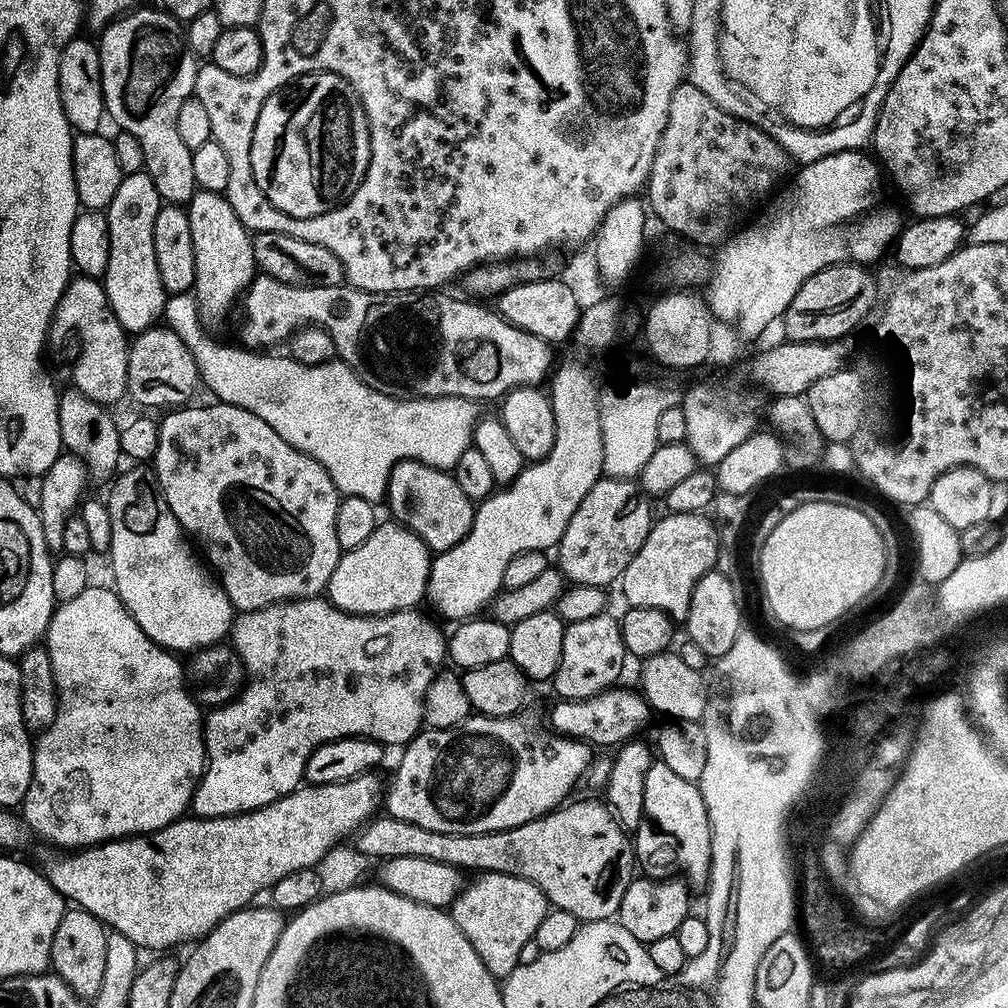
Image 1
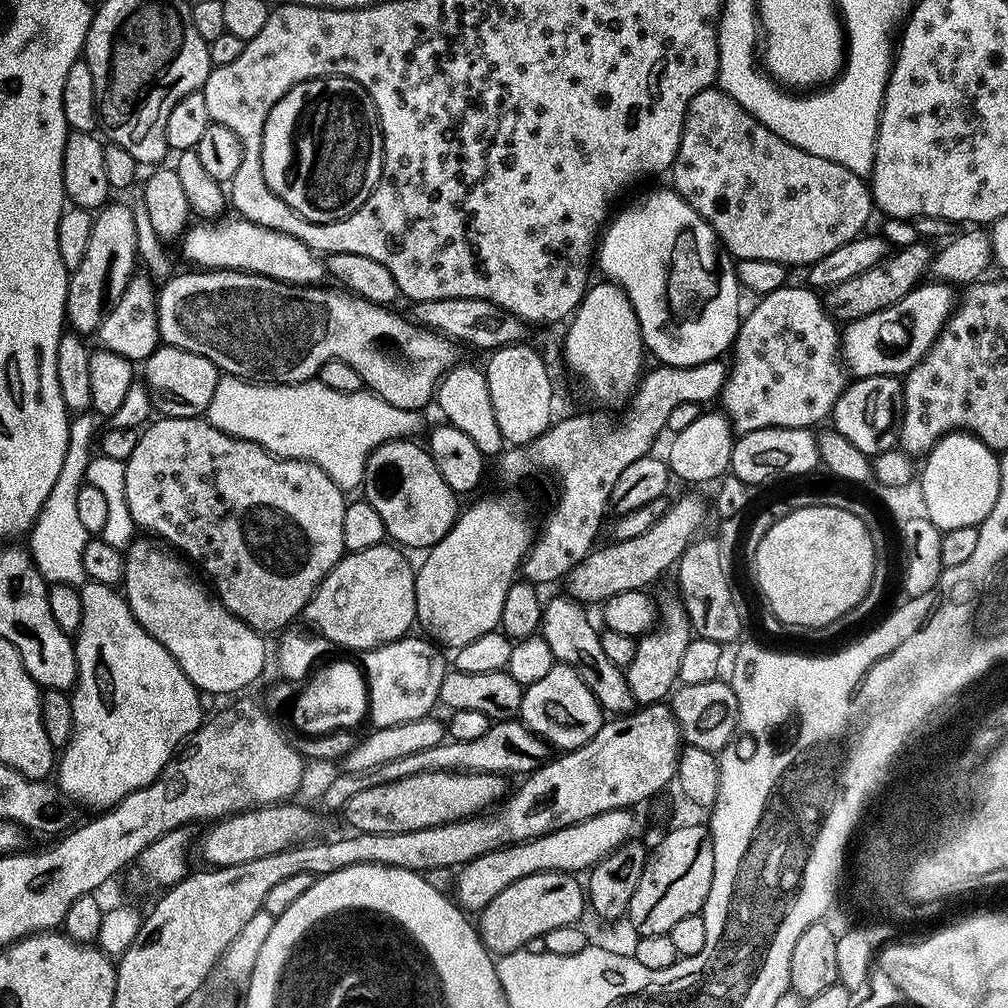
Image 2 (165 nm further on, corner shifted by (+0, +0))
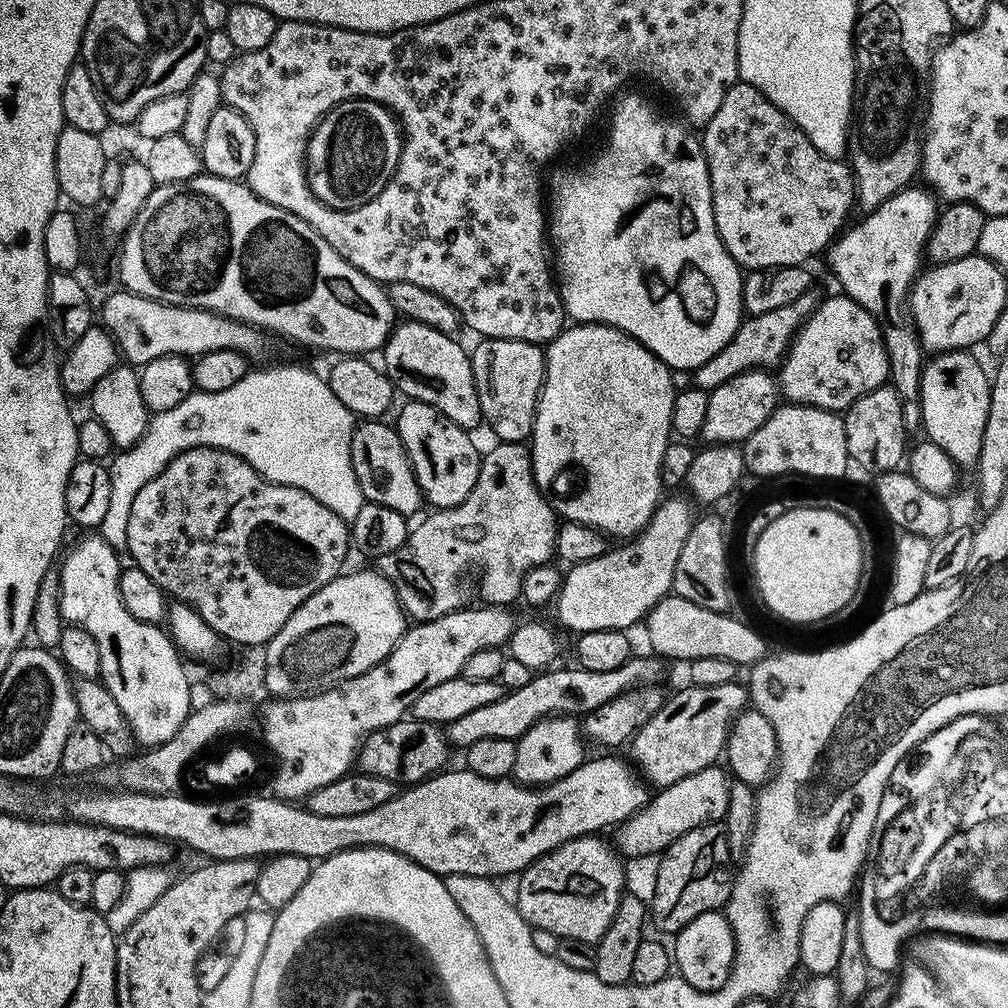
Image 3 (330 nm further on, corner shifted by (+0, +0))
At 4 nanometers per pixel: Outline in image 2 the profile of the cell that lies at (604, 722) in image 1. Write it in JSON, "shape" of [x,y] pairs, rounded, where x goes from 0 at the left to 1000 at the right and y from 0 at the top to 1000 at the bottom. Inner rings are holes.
{"shape":[[[515,713],[491,715],[485,719],[482,728],[477,732],[468,734],[444,734],[433,738],[425,744],[415,745],[401,752],[391,753],[380,757],[365,766],[337,766],[321,786],[318,799],[327,804],[336,805],[340,803],[347,791],[356,785],[365,784],[370,780],[386,778],[389,775],[398,774],[408,768],[435,765],[475,765],[490,766],[493,768],[526,768],[541,755],[546,748],[545,739],[537,735],[531,727],[525,725]]]}

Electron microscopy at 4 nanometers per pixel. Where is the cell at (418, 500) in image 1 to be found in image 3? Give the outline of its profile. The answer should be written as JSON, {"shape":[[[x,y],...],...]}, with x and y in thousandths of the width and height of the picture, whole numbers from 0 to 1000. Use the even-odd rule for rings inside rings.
{"shape":[[[365,415],[350,424],[347,438],[349,465],[364,499],[387,502],[387,506],[395,506],[395,510],[409,514],[417,500],[422,499],[422,494],[396,431],[388,420],[381,419],[377,415]]]}

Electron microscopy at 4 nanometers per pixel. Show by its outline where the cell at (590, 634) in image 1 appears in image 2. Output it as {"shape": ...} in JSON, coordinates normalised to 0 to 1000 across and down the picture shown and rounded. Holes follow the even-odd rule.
{"shape":[[[554,657],[536,676],[520,683],[514,713],[541,738],[561,747],[585,736],[599,719],[601,707],[575,666],[565,659]]]}

